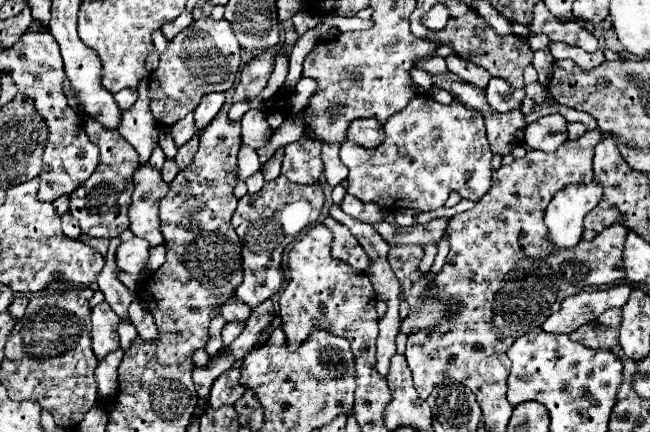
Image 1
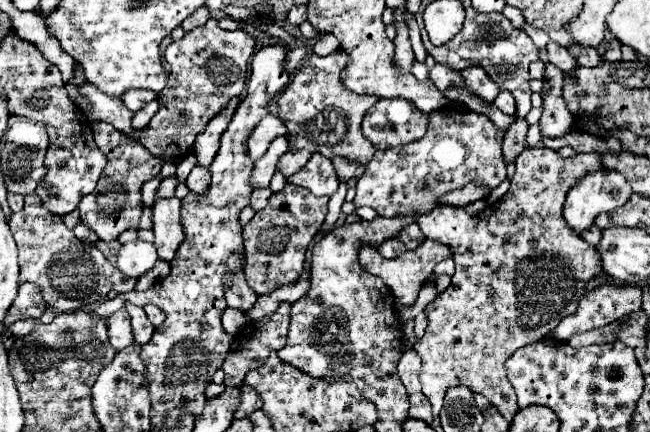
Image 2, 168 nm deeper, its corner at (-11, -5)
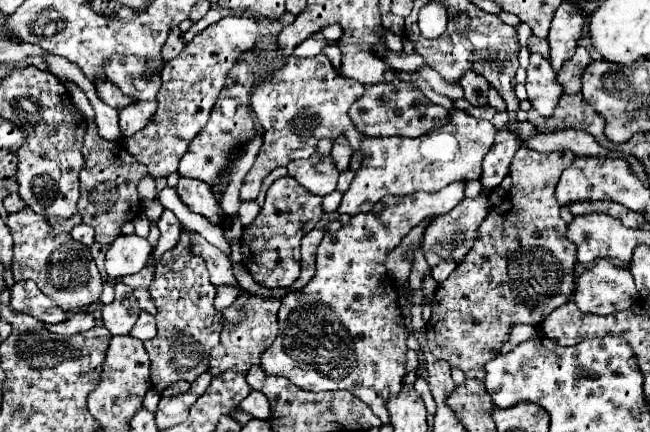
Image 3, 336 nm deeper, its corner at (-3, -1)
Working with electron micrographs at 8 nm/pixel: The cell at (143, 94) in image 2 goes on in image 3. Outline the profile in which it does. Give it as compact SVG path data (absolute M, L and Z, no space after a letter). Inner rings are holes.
M112 57L106 65L106 77L120 87L120 91L136 101L154 101L160 89L160 77L144 81L140 73L140 61L136 57Z

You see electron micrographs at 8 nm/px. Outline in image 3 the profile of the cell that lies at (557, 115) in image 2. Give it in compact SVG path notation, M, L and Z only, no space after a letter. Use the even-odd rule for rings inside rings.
M538 53L530 55L530 65L526 71L526 91L532 109L544 117L550 117L562 97L562 85L556 81L556 71L552 69L550 61Z

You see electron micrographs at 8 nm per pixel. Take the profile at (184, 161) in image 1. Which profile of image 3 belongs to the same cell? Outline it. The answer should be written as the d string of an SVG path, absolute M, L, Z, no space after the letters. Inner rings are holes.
M180 177L178 185L176 185L176 191L178 191L182 203L190 211L194 211L194 213L198 213L202 217L216 217L214 195L212 195L210 185L206 185L204 181Z

